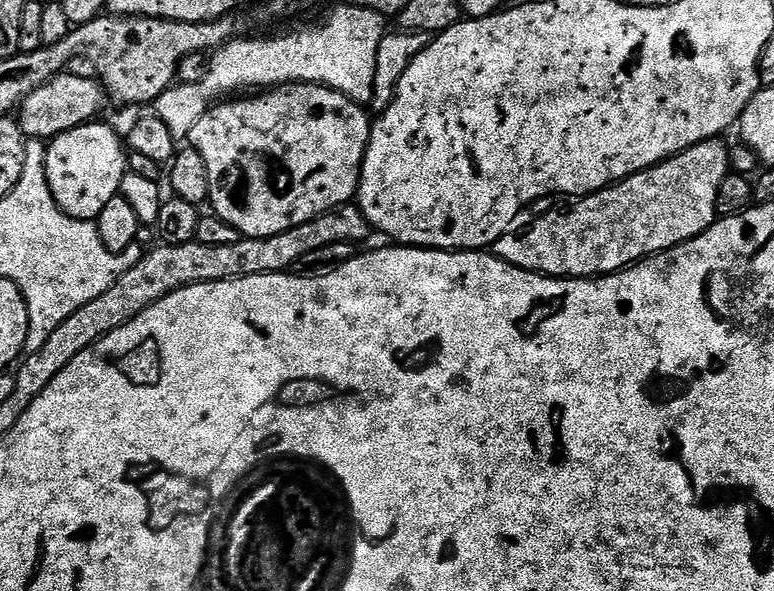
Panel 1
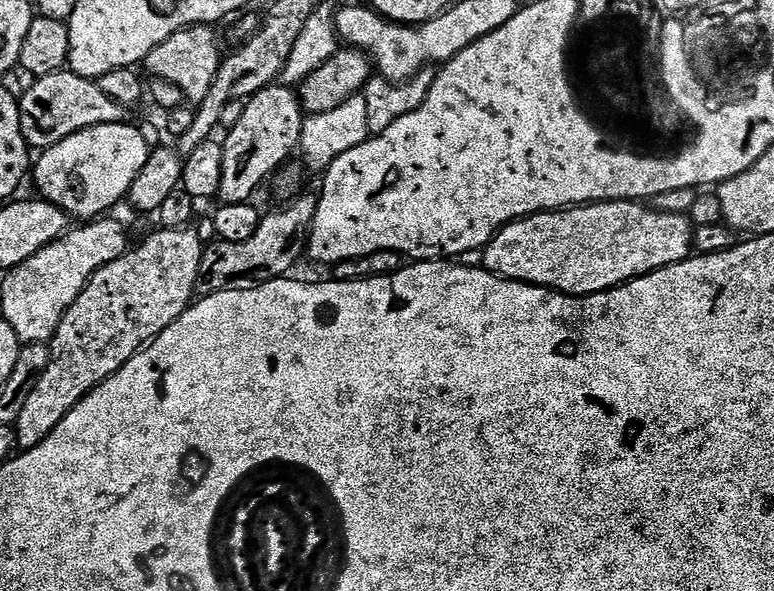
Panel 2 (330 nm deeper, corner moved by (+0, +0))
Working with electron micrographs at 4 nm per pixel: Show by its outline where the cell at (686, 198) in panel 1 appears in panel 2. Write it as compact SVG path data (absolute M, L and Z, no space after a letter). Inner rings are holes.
M605 200L599 204L573 206L555 212L539 212L537 216L525 216L522 220L512 221L505 228L501 228L492 237L491 242L483 248L482 257L484 256L484 261L482 261L482 264L487 271L493 272L495 276L503 276L505 280L519 280L521 284L537 284L540 288L551 288L553 292L563 292L565 296L589 296L590 294L598 294L628 284L640 276L657 272L666 266L674 266L678 262L688 259L694 252L692 247L693 231L694 225L688 216L659 212L657 208L635 200Z

